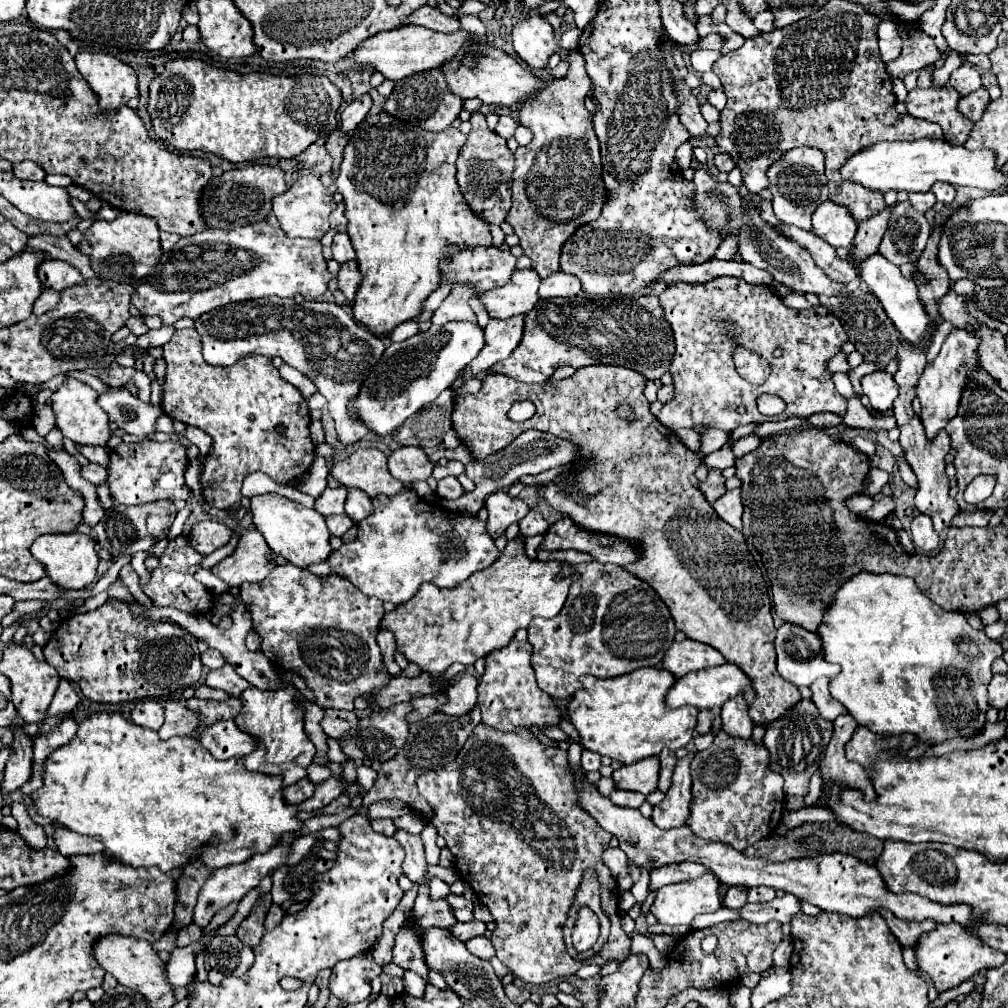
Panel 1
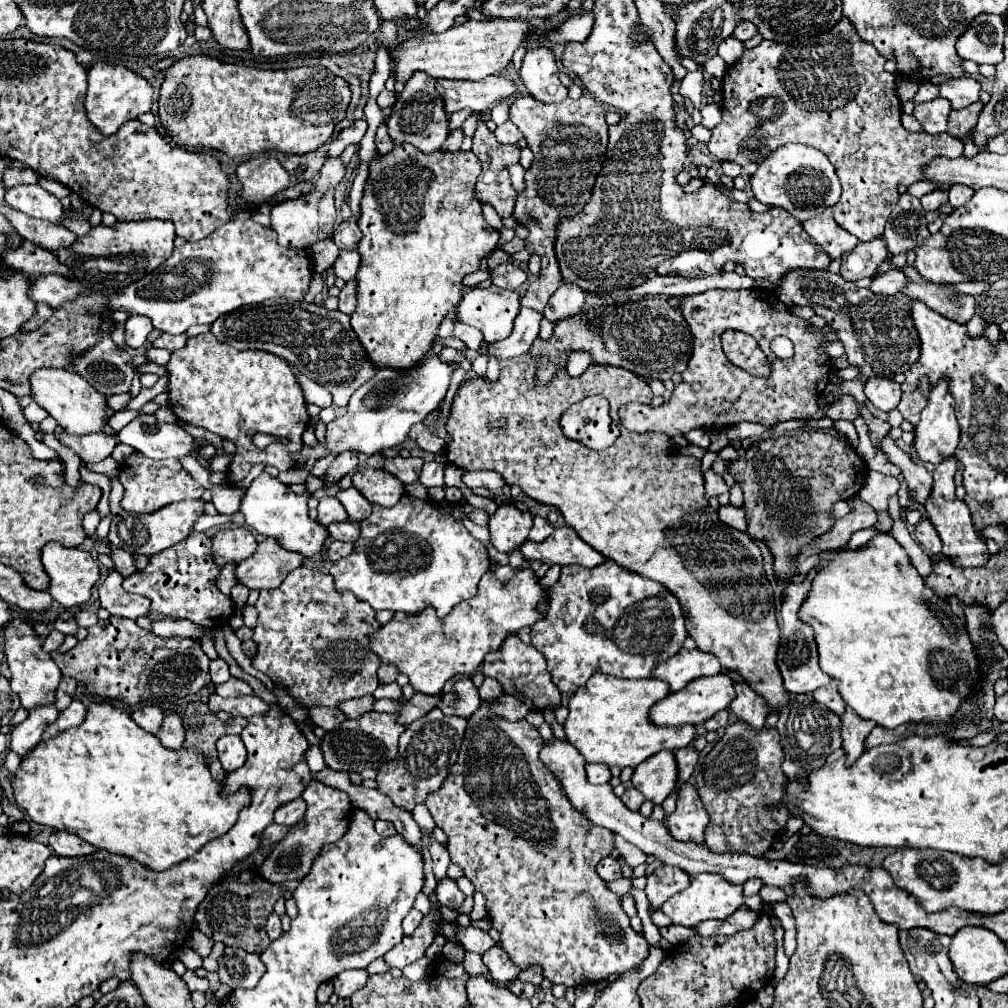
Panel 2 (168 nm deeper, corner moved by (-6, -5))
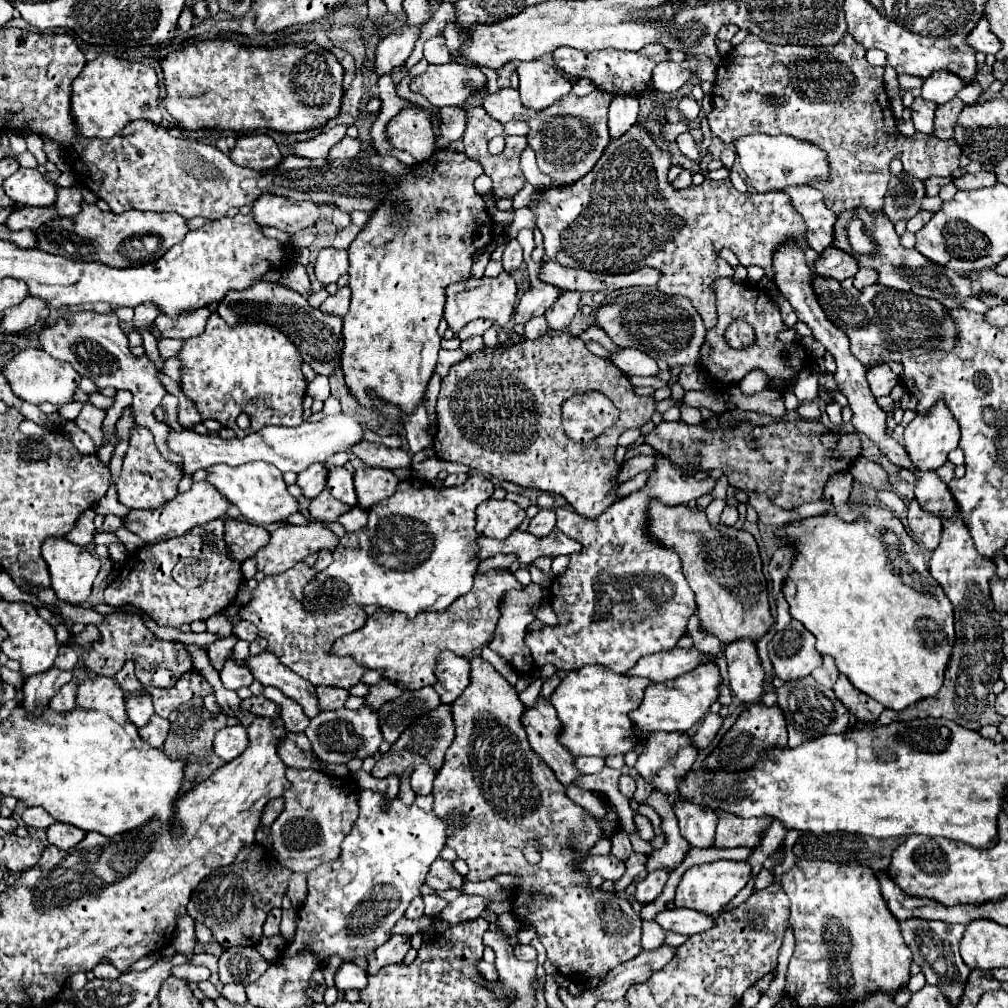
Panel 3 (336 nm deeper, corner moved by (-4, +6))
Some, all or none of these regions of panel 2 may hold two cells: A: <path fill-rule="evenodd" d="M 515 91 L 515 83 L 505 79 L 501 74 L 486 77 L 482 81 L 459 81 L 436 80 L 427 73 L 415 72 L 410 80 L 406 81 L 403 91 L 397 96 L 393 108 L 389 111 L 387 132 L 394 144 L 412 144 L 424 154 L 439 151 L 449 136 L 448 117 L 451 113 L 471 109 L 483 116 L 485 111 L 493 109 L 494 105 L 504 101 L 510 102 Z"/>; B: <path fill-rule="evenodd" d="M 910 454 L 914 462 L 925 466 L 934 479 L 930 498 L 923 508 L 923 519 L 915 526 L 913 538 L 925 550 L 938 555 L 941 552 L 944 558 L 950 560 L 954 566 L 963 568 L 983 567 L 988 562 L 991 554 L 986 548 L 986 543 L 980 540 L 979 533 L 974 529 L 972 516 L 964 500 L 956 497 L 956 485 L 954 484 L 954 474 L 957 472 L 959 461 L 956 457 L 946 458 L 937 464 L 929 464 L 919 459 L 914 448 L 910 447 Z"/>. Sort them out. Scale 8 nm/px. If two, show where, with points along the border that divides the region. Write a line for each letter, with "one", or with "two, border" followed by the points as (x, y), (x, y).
A: two, border (437, 80), (434, 83), (434, 87), (441, 97), (443, 109), (448, 116)
B: two, border (924, 516), (931, 522), (939, 536), (942, 544), (941, 551)

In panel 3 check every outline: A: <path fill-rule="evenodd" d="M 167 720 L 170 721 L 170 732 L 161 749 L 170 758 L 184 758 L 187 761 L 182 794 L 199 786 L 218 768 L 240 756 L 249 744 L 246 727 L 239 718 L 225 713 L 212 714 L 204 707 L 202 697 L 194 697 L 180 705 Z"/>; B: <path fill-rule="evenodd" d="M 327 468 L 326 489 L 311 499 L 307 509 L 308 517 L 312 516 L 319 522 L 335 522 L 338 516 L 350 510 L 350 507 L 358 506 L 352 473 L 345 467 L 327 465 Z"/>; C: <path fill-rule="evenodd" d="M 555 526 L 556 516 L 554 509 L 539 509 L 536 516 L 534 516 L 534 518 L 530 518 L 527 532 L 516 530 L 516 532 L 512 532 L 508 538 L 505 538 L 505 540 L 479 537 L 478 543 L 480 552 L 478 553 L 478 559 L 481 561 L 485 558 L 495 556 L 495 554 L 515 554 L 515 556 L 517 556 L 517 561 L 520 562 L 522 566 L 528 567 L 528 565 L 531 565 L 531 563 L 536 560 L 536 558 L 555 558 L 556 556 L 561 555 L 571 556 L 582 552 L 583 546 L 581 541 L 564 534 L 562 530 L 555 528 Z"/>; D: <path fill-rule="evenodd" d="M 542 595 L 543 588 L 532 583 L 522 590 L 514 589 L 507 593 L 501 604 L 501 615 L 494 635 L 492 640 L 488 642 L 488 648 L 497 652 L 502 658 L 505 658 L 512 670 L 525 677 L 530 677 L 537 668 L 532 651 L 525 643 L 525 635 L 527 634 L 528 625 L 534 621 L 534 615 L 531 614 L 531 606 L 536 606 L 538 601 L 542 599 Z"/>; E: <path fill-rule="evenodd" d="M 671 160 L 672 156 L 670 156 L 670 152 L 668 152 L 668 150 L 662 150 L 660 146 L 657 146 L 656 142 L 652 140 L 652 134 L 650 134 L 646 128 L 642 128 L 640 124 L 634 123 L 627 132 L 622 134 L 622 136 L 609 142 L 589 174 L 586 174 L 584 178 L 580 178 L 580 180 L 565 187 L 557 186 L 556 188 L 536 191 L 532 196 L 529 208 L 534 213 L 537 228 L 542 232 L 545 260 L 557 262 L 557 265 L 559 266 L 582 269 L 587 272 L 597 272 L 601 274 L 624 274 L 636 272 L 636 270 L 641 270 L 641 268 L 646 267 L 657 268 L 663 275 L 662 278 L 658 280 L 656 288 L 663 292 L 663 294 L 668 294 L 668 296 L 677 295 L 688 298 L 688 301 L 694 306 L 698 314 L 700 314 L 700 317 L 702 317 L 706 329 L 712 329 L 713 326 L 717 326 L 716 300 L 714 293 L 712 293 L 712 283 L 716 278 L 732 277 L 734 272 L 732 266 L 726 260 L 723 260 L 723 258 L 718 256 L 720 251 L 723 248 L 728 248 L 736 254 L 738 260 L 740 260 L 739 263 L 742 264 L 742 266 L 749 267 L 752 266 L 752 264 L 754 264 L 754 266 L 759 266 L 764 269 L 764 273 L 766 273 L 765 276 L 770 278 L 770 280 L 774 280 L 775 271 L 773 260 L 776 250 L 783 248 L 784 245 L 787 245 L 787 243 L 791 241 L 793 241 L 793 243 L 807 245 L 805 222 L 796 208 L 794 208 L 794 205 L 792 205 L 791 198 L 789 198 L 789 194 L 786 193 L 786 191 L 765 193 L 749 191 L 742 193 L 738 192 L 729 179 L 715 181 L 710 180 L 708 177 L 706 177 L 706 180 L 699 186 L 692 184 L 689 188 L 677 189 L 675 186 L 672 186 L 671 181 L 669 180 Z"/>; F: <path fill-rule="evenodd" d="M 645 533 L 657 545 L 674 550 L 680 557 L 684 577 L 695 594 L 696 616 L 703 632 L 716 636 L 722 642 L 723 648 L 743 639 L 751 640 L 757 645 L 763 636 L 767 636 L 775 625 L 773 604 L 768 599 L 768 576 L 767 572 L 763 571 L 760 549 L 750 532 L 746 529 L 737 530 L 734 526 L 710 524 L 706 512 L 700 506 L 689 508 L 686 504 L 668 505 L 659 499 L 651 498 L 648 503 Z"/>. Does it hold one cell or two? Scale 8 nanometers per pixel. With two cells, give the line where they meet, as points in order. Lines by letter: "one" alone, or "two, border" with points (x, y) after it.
A: two, border (239, 723), (221, 728), (212, 740), (213, 751), (226, 762)
B: two, border (327, 488), (334, 497), (350, 506)
C: two, border (554, 527), (549, 533), (541, 537), (536, 536), (530, 531), (527, 532)
D: one
E: one
F: one

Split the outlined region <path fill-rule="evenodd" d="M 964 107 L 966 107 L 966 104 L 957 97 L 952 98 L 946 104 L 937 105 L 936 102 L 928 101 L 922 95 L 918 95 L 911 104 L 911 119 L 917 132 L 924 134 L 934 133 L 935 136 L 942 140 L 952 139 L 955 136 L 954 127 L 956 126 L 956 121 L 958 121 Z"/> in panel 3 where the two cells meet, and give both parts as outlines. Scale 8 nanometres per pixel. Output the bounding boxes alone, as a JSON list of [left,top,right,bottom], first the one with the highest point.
[[911,95,936,134],[934,98,966,140]]

